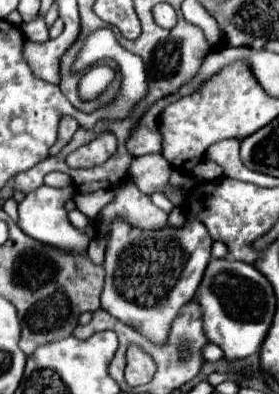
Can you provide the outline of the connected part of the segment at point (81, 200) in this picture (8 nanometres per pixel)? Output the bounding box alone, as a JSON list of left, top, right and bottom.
[72,189,112,219]

